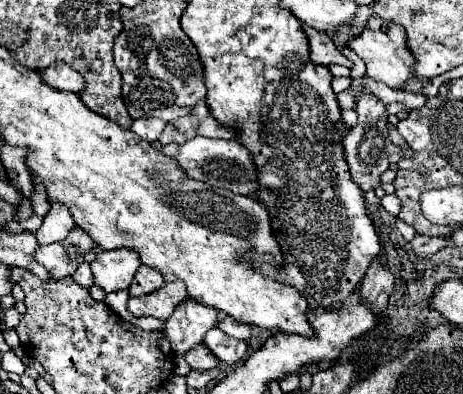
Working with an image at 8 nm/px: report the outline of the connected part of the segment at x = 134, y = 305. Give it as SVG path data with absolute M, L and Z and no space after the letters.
M182 280L166 282L160 290L128 300L128 310L134 316L154 316L160 320L168 320L174 308L182 302L190 300L186 292L186 284Z

